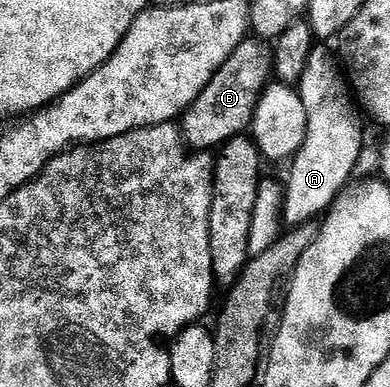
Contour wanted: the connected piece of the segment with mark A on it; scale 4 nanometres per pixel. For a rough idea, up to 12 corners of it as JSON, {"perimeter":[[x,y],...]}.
{"perimeter":[[330,46],[297,82],[307,136],[281,215],[310,222],[348,184],[363,123]]}

